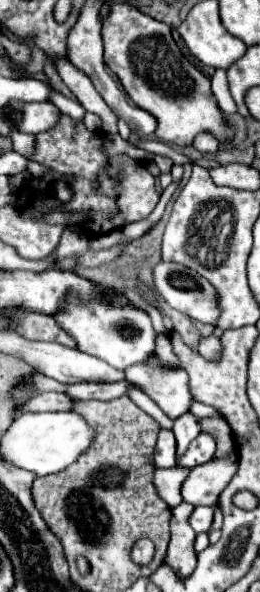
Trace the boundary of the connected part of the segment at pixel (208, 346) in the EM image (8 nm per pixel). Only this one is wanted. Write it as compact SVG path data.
M203 337L197 351L199 351L201 357L205 357L207 361L219 361L221 355L223 355L221 339L219 339L219 337Z

